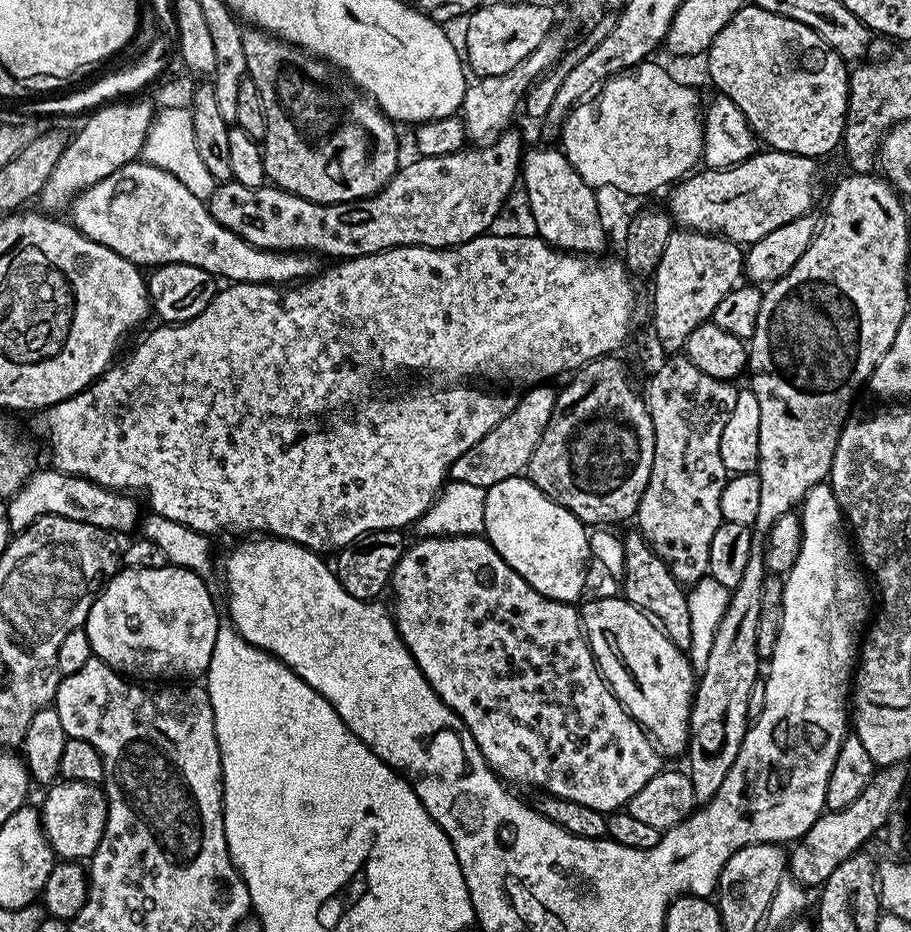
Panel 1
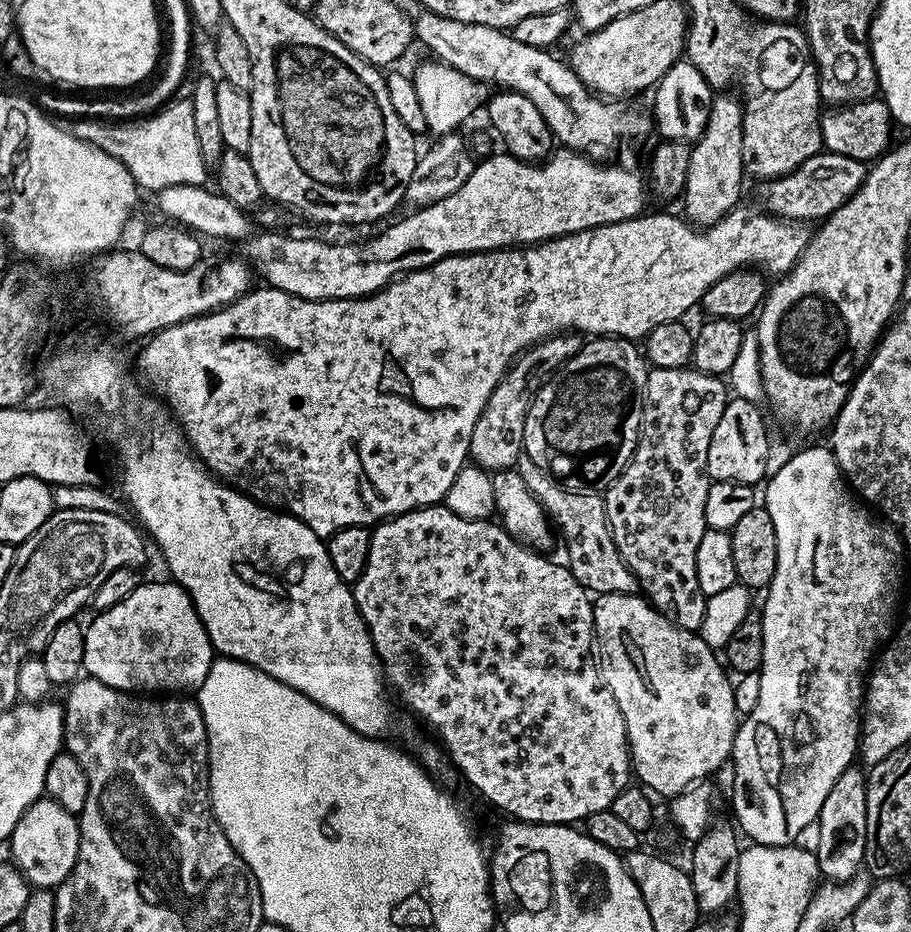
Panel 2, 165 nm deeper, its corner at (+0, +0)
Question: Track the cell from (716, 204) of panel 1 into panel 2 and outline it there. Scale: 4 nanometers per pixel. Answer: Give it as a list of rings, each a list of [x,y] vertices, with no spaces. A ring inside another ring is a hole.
[[[821,150],[814,158],[802,162],[802,166],[798,170],[780,176],[777,180],[767,181],[767,211],[773,216],[780,217],[781,220],[823,221],[859,190],[864,181],[865,173],[865,161],[846,158],[842,154]]]

